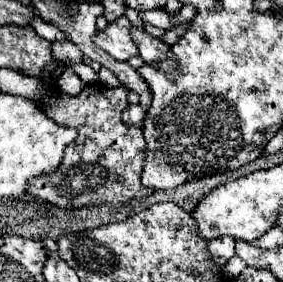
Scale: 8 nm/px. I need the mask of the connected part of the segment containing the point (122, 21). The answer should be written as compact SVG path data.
M120 17L108 23L106 29L96 31L94 43L106 53L110 53L114 59L128 61L132 55L138 53L136 43L130 39L130 29L132 29L132 23L126 17Z

